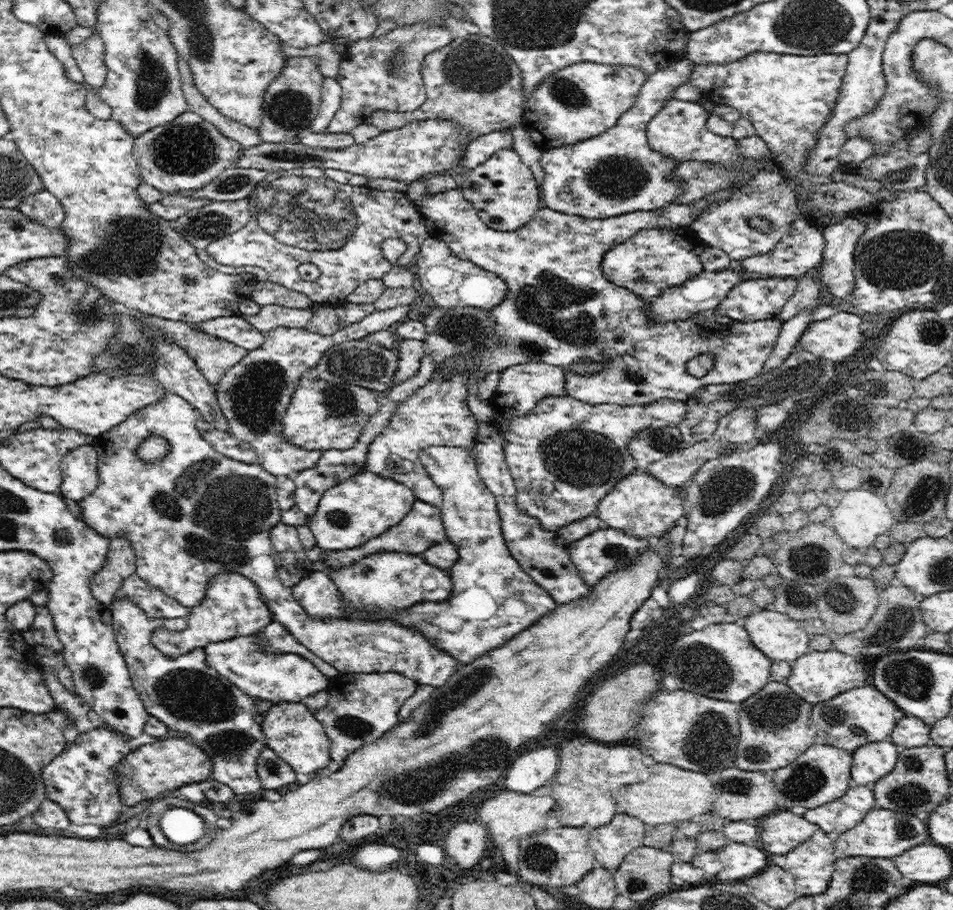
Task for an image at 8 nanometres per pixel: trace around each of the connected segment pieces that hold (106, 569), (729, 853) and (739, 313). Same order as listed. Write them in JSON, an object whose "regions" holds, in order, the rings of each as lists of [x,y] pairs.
{"regions":[[[[112,536],[104,566],[90,580],[91,593],[100,602],[110,605],[123,581],[136,570],[136,556],[128,537]]],[[[726,840],[725,845],[716,852],[723,868],[728,870],[729,878],[733,881],[753,877],[768,866],[766,854],[748,844]]],[[[745,277],[743,282],[740,282],[740,284],[728,292],[724,300],[722,300],[712,313],[708,313],[708,316],[712,317],[718,313],[718,315],[728,316],[736,322],[773,319],[774,317],[778,317],[782,312],[784,304],[794,294],[796,287],[797,279],[795,277]]]]}

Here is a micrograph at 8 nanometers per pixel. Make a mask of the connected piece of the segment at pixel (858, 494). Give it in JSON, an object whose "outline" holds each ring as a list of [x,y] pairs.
{"outline":[[[860,488],[850,490],[841,496],[836,503],[832,504],[832,517],[829,523],[835,528],[835,532],[840,535],[840,538],[853,549],[860,548],[860,546],[870,546],[878,534],[888,532],[896,524],[896,521],[885,499]]]}

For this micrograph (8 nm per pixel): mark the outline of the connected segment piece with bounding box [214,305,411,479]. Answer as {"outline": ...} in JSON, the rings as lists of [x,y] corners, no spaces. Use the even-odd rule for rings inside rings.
{"outline":[[[396,306],[396,308],[388,308],[388,310],[375,310],[368,316],[365,316],[360,322],[351,325],[343,325],[343,327],[330,334],[330,336],[322,336],[316,334],[306,328],[300,327],[283,327],[277,326],[265,334],[264,344],[260,348],[255,348],[247,352],[238,364],[234,364],[222,378],[220,382],[214,386],[214,393],[224,416],[229,422],[229,432],[236,438],[244,440],[256,450],[258,453],[259,464],[268,472],[278,478],[293,477],[295,474],[317,466],[318,460],[321,458],[320,451],[307,450],[296,447],[296,445],[288,442],[282,434],[282,417],[284,411],[287,410],[292,395],[296,390],[299,380],[304,377],[304,372],[308,372],[317,365],[317,362],[325,355],[325,352],[334,345],[339,345],[348,341],[366,339],[366,336],[379,330],[393,329],[398,321],[406,318],[411,306]]]}

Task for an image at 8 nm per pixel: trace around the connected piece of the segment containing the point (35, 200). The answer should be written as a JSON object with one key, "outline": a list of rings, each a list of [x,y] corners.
{"outline":[[[38,191],[17,206],[30,220],[46,227],[60,227],[65,217],[61,202],[48,191]]]}

